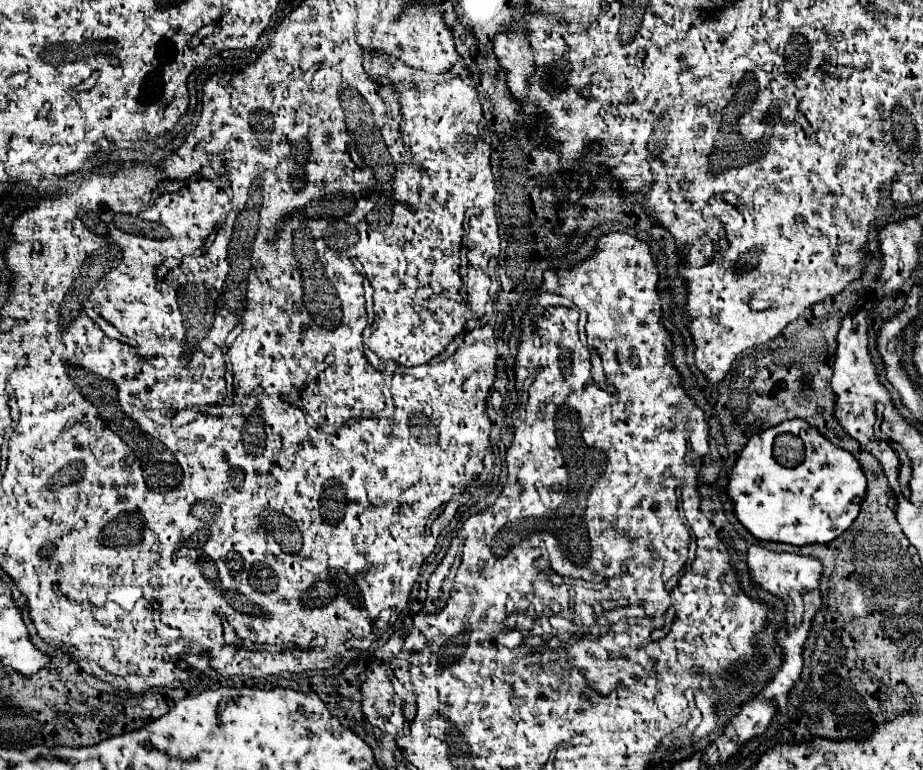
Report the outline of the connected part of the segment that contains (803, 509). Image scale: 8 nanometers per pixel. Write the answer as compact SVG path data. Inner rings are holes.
M784 421L784 423L778 423L778 425L776 425L776 427L770 427L770 429L766 429L766 431L762 431L762 433L756 433L756 435L752 435L752 437L750 437L750 439L748 439L748 443L746 443L746 445L744 445L744 449L742 449L742 451L740 451L740 455L738 455L738 459L736 459L736 465L734 465L734 467L732 467L732 469L730 469L730 473L728 473L728 485L726 485L726 495L728 495L728 499L730 499L730 501L732 501L732 503L734 503L734 513L736 513L736 519L738 519L738 521L740 521L740 523L742 523L742 525L744 525L744 527L746 527L746 529L748 529L748 533L750 533L750 535L754 535L754 537L756 537L756 539L758 539L758 541L778 541L778 543L790 543L790 545L796 545L796 547L802 547L802 545L812 545L812 543L830 543L830 541L832 541L832 539L836 539L836 537L838 537L838 535L840 535L840 533L842 533L842 531L846 531L846 529L848 529L848 527L850 527L850 525L852 525L852 521L854 521L854 519L856 519L856 517L858 517L858 513L860 513L860 501L862 501L862 499L864 499L864 495L866 495L866 477L864 477L864 473L862 473L862 471L860 471L860 467L858 467L858 465L856 465L856 459L854 459L854 457L852 457L852 455L850 455L850 453L846 453L846 451L844 451L844 449L840 449L840 447L836 447L836 445L832 445L832 443L828 443L828 439L826 439L826 437L820 437L820 433L816 433L816 429L812 429L812 427L810 427L810 425L804 425L804 421ZM788 435L792 435L792 441L798 441L798 445L796 445L796 447L798 447L798 449L800 449L800 451L802 451L802 457L800 457L800 459L798 459L798 453L796 453L796 451L798 451L798 449L794 449L794 447L792 447L792 445L790 445L790 439L786 439L786 437L788 437Z

